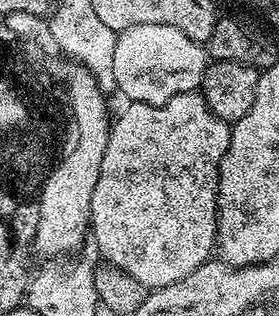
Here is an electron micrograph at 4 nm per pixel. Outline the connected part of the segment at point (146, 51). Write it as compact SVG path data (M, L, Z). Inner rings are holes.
M145 23L124 29L115 38L113 80L115 80L115 89L123 92L128 102L140 101L150 105L160 105L173 99L173 95L198 90L202 86L203 72L207 70L208 64L206 48L200 42L189 39L185 31L177 31L177 27L169 27L161 23Z

